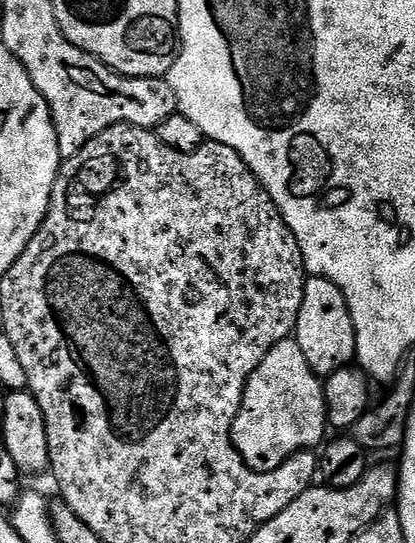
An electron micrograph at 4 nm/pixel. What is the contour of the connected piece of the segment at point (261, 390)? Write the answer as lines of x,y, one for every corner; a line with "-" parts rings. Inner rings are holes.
297,337
280,340
280,344
276,344
276,348
272,348
272,352
264,356
264,360
260,360
256,372
252,372
252,376
246,381
246,391
242,394
242,403
230,433
235,448
246,461
248,468
260,472
275,470
293,454
299,454
301,450
313,451
323,445
327,437
326,430
328,431
323,385
323,379
314,374
312,368
308,368
308,359
300,349

